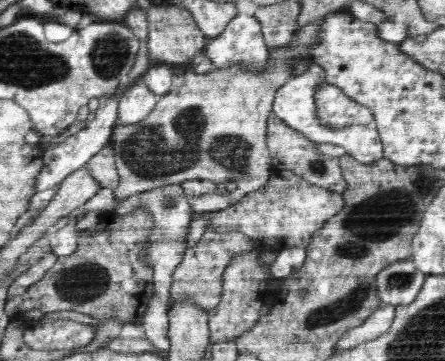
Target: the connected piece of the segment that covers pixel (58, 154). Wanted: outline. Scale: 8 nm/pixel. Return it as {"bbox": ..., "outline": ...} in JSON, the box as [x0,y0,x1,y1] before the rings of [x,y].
{"bbox":[35,93,120,192],"outline":[[[114,93],[103,94],[98,103],[95,119],[91,123],[87,126],[76,126],[75,129],[67,132],[57,139],[53,146],[45,150],[42,159],[43,168],[41,168],[43,172],[39,174],[39,178],[35,179],[36,192],[52,190],[55,186],[58,186],[67,176],[85,166],[93,156],[97,155],[99,150],[103,150],[103,146],[107,146],[112,141],[113,130],[118,123],[120,101],[116,99],[116,93]]]}

